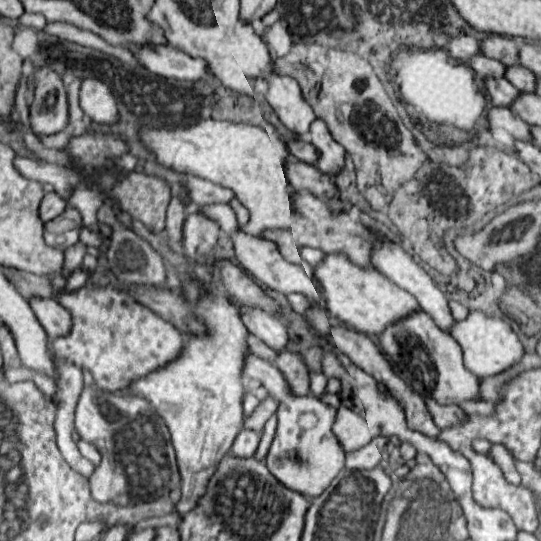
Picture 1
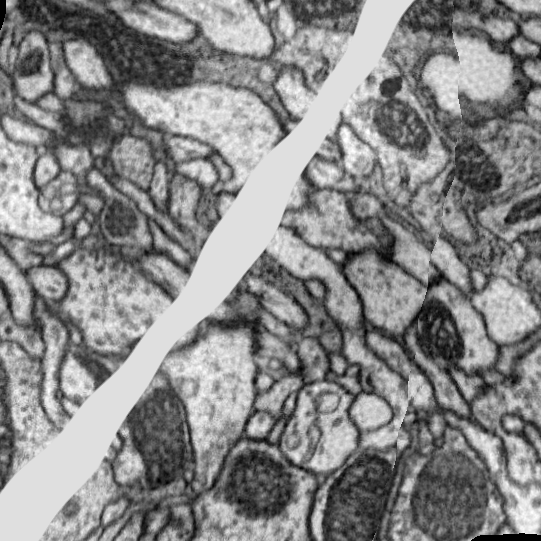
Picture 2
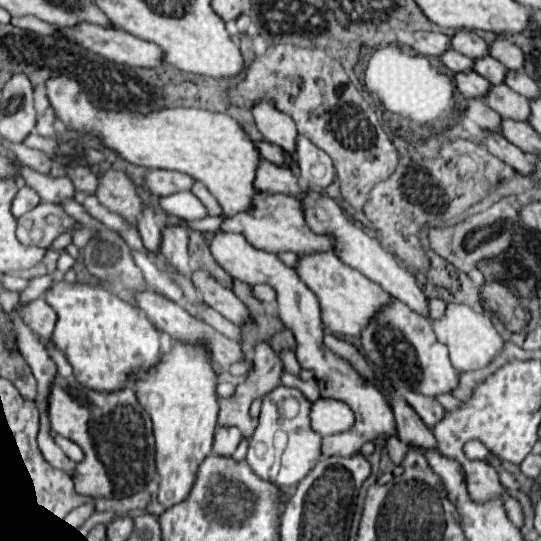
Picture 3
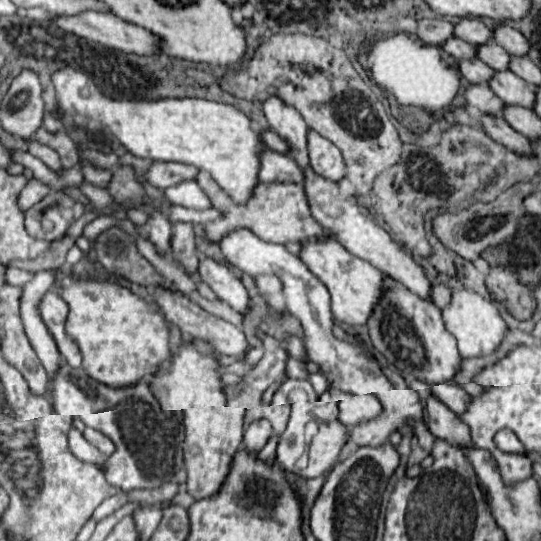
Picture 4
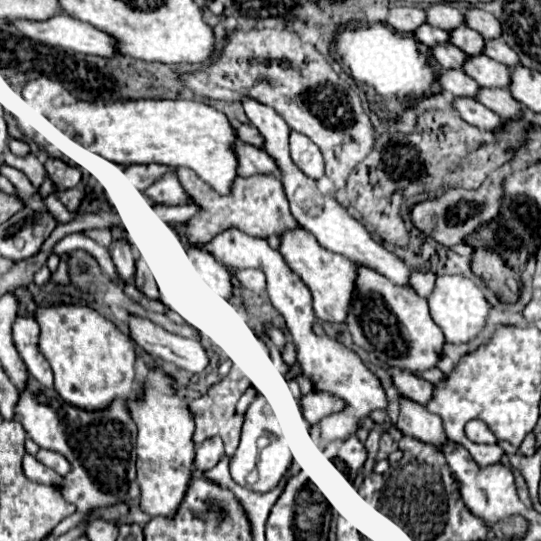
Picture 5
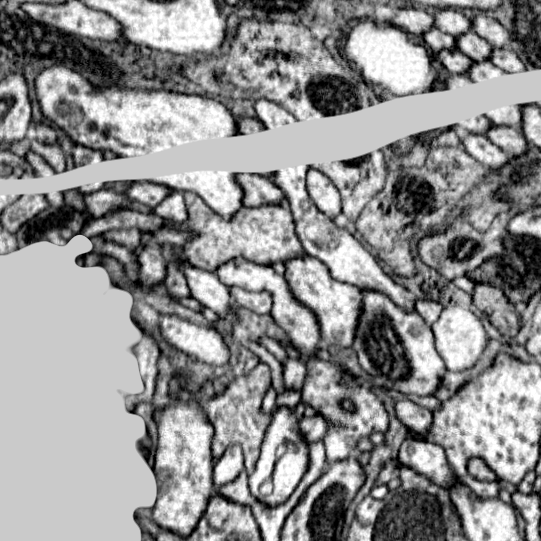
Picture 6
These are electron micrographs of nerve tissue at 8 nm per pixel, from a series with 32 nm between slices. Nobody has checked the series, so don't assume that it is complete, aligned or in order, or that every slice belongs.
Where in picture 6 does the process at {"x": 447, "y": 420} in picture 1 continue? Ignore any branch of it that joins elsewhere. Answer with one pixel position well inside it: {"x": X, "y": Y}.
{"x": 414, "y": 418}

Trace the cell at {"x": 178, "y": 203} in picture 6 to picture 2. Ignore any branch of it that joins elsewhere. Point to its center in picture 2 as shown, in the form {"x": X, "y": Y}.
{"x": 195, "y": 169}

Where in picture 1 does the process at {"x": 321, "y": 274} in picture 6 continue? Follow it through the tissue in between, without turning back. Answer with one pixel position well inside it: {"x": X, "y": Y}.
{"x": 365, "y": 300}

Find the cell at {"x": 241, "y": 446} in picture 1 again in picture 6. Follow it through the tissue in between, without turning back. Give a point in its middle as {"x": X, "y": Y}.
{"x": 230, "y": 465}

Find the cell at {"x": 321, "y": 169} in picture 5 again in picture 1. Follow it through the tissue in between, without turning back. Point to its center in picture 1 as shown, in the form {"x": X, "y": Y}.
{"x": 332, "y": 156}

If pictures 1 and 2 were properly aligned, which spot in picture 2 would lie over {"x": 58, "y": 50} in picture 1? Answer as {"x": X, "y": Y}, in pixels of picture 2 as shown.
{"x": 43, "y": 7}

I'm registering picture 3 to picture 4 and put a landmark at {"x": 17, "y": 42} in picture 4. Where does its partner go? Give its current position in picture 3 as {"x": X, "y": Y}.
{"x": 9, "y": 50}

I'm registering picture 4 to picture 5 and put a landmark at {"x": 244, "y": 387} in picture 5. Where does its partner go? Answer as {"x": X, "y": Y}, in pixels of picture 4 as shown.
{"x": 275, "y": 373}

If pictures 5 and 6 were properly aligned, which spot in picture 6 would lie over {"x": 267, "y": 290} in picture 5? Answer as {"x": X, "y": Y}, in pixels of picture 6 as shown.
{"x": 273, "y": 312}

